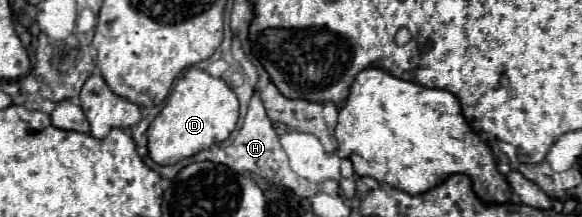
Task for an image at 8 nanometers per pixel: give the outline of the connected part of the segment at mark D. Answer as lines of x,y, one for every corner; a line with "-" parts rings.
188,68
180,74
162,112
148,128
148,152
156,164
176,164
198,154
212,144
224,142
238,122
238,98
222,80
200,68

